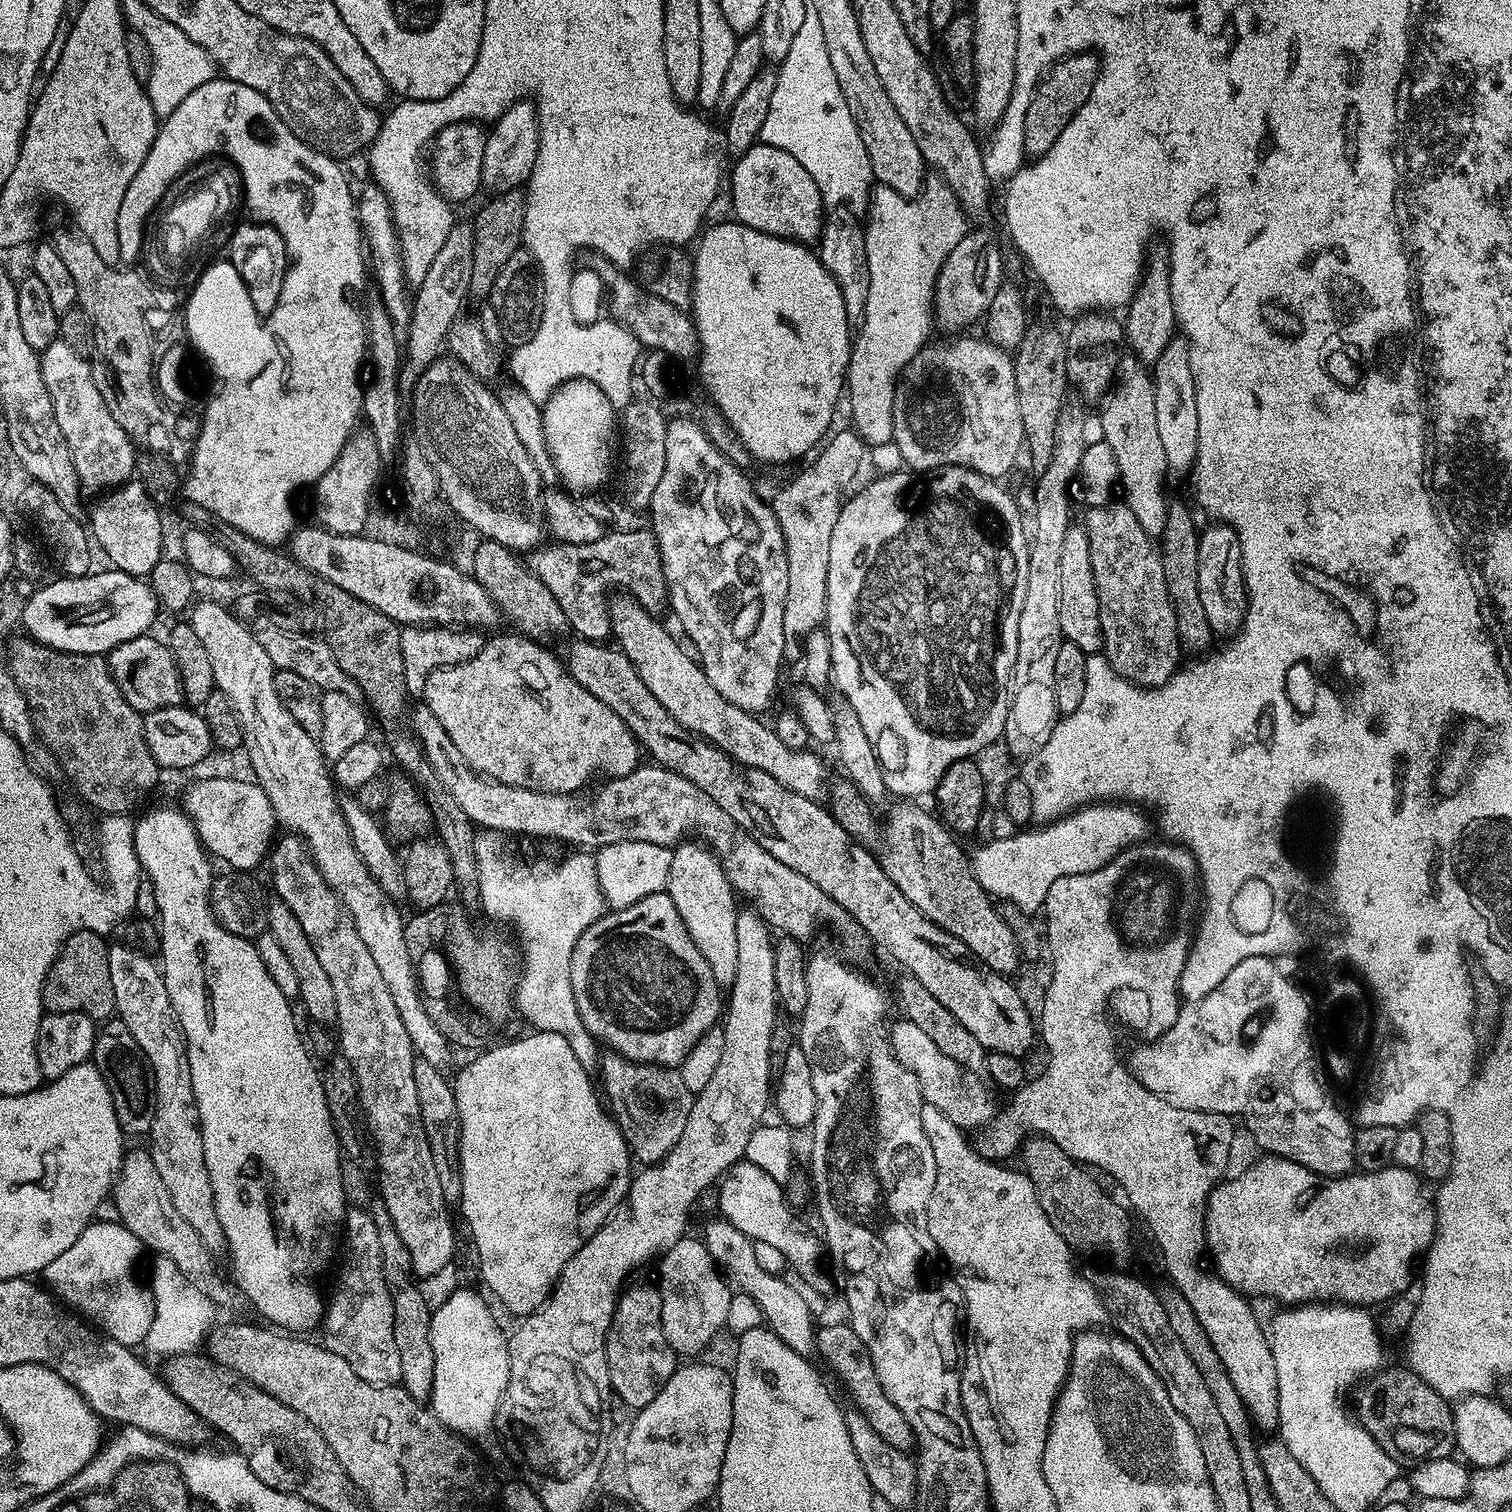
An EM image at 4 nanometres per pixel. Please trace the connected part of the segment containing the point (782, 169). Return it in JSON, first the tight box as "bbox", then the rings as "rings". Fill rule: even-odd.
{"bbox":[732,142,826,245],"rings":[[[757,142],[750,150],[743,152],[735,163],[732,168],[732,208],[739,223],[771,236],[783,236],[785,240],[798,240],[806,245],[819,241],[826,215],[826,201],[821,198],[814,178],[806,174],[798,158],[786,154],[786,150],[778,150],[778,146]]]}

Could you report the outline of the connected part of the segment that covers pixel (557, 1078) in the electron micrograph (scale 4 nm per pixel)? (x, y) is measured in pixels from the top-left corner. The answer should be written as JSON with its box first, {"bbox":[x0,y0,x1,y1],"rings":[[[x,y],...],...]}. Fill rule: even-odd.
{"bbox":[454,1031,634,1318],"rings":[[[533,1031],[533,1032],[532,1032],[532,1033],[531,1033],[531,1035],[532,1035],[532,1036],[524,1036],[524,1037],[522,1037],[522,1038],[521,1038],[521,1040],[512,1040],[512,1041],[510,1041],[510,1042],[509,1042],[509,1044],[500,1044],[500,1045],[498,1045],[498,1046],[497,1046],[497,1048],[492,1048],[492,1047],[489,1047],[489,1048],[488,1048],[488,1049],[487,1049],[487,1050],[484,1050],[484,1051],[481,1051],[481,1052],[480,1052],[480,1053],[479,1053],[479,1055],[478,1055],[478,1056],[477,1056],[477,1058],[475,1058],[475,1060],[474,1060],[474,1062],[472,1062],[472,1063],[471,1063],[471,1064],[469,1064],[469,1065],[467,1065],[467,1066],[466,1066],[466,1067],[464,1067],[464,1068],[461,1068],[461,1069],[459,1069],[459,1071],[457,1071],[457,1072],[456,1072],[456,1073],[455,1073],[455,1075],[457,1075],[457,1076],[456,1076],[456,1078],[455,1078],[455,1077],[454,1077],[454,1091],[455,1091],[455,1093],[456,1093],[456,1116],[457,1116],[457,1117],[458,1117],[458,1123],[459,1123],[459,1122],[460,1122],[460,1128],[458,1128],[458,1135],[459,1135],[459,1157],[460,1157],[460,1167],[459,1167],[459,1169],[458,1169],[458,1175],[460,1175],[460,1177],[458,1177],[458,1183],[459,1183],[459,1186],[460,1186],[460,1198],[459,1198],[459,1201],[458,1201],[458,1207],[460,1207],[460,1212],[461,1212],[461,1214],[462,1214],[462,1215],[464,1215],[464,1220],[465,1220],[465,1222],[466,1222],[466,1223],[468,1223],[468,1228],[469,1228],[469,1230],[470,1230],[470,1231],[472,1231],[472,1240],[473,1240],[473,1242],[474,1242],[474,1243],[476,1243],[476,1256],[477,1256],[477,1258],[478,1258],[478,1259],[480,1259],[480,1276],[481,1276],[481,1278],[482,1278],[482,1279],[484,1279],[484,1280],[485,1280],[485,1282],[486,1282],[486,1283],[488,1283],[488,1288],[489,1288],[489,1290],[490,1290],[490,1291],[492,1291],[492,1292],[493,1292],[493,1294],[494,1294],[494,1295],[496,1295],[496,1296],[497,1296],[497,1298],[498,1298],[498,1299],[500,1299],[500,1300],[501,1300],[501,1302],[502,1302],[502,1303],[504,1303],[504,1304],[505,1304],[505,1306],[506,1306],[506,1307],[508,1307],[508,1308],[509,1308],[509,1310],[510,1310],[510,1311],[512,1311],[512,1312],[513,1312],[513,1314],[514,1314],[514,1315],[516,1315],[516,1318],[523,1318],[523,1317],[525,1317],[525,1316],[529,1316],[529,1315],[530,1315],[530,1314],[531,1314],[531,1312],[534,1312],[534,1311],[536,1311],[536,1309],[538,1309],[538,1308],[540,1308],[540,1307],[542,1307],[542,1305],[543,1305],[543,1304],[544,1304],[544,1301],[545,1301],[545,1300],[547,1300],[547,1299],[548,1299],[548,1296],[549,1296],[549,1295],[550,1295],[550,1294],[551,1294],[551,1292],[552,1292],[552,1288],[553,1288],[553,1287],[554,1287],[554,1286],[555,1286],[555,1285],[556,1285],[556,1282],[557,1282],[557,1280],[559,1280],[559,1278],[560,1278],[560,1276],[561,1276],[561,1275],[562,1275],[562,1274],[563,1274],[563,1273],[564,1273],[564,1267],[565,1267],[565,1266],[566,1266],[566,1262],[570,1262],[570,1258],[571,1258],[571,1257],[572,1257],[572,1255],[574,1255],[574,1253],[576,1253],[576,1252],[577,1252],[577,1251],[578,1251],[578,1250],[582,1250],[582,1246],[583,1246],[583,1245],[584,1245],[584,1243],[586,1243],[586,1242],[587,1242],[587,1240],[589,1240],[589,1239],[590,1239],[590,1237],[592,1237],[592,1236],[593,1236],[593,1235],[594,1235],[594,1234],[595,1234],[595,1232],[598,1232],[598,1231],[599,1231],[599,1230],[600,1230],[600,1227],[602,1227],[602,1226],[603,1226],[603,1224],[604,1224],[604,1223],[606,1223],[606,1222],[607,1222],[607,1221],[608,1221],[608,1216],[609,1216],[609,1214],[611,1214],[611,1212],[613,1212],[613,1210],[614,1210],[614,1209],[616,1209],[616,1208],[617,1208],[617,1206],[618,1206],[618,1205],[619,1205],[619,1204],[620,1204],[620,1203],[622,1203],[622,1202],[623,1202],[623,1200],[624,1200],[624,1195],[626,1195],[626,1193],[627,1193],[627,1192],[628,1192],[628,1185],[629,1185],[629,1184],[631,1184],[631,1183],[632,1183],[632,1177],[633,1177],[633,1175],[634,1175],[634,1167],[633,1167],[633,1168],[632,1168],[632,1164],[633,1164],[633,1165],[634,1165],[634,1160],[633,1160],[633,1157],[632,1157],[632,1156],[631,1156],[631,1155],[630,1155],[630,1149],[629,1149],[629,1146],[628,1146],[628,1142],[627,1142],[627,1140],[625,1140],[625,1138],[624,1138],[624,1133],[623,1133],[623,1132],[621,1132],[621,1131],[620,1131],[620,1126],[619,1126],[619,1124],[617,1124],[617,1123],[616,1123],[616,1121],[615,1121],[615,1119],[614,1119],[614,1117],[613,1117],[613,1115],[612,1115],[612,1113],[611,1113],[611,1111],[609,1111],[609,1109],[608,1109],[608,1108],[607,1108],[607,1107],[606,1107],[606,1104],[605,1104],[605,1101],[604,1101],[604,1100],[603,1100],[603,1099],[602,1099],[602,1096],[601,1096],[601,1093],[600,1093],[600,1092],[599,1092],[599,1091],[598,1091],[598,1088],[597,1088],[597,1092],[598,1092],[598,1093],[596,1093],[596,1088],[595,1088],[595,1086],[594,1086],[594,1085],[592,1085],[592,1080],[591,1080],[591,1078],[590,1078],[590,1077],[588,1077],[588,1076],[591,1076],[591,1075],[590,1075],[590,1072],[589,1072],[589,1069],[587,1069],[587,1068],[584,1068],[584,1067],[583,1067],[583,1066],[582,1066],[582,1062],[578,1062],[578,1058],[577,1058],[577,1057],[576,1057],[576,1055],[575,1055],[575,1054],[574,1054],[574,1050],[570,1050],[570,1042],[566,1042],[566,1038],[562,1038],[562,1034],[554,1034],[554,1033],[553,1033],[553,1032],[537,1032],[537,1031]]]}

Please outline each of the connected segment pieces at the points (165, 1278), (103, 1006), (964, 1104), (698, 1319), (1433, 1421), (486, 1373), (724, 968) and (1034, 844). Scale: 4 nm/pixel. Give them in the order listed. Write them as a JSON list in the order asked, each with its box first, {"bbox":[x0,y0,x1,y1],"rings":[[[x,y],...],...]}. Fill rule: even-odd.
[{"bbox":[146,1255,214,1354],"rings":[[[157,1255],[155,1259],[150,1295],[156,1306],[156,1317],[150,1326],[146,1348],[152,1352],[164,1352],[163,1354],[195,1353],[196,1344],[203,1345],[213,1327],[214,1305],[206,1298],[206,1294],[202,1294],[202,1290],[198,1290],[195,1284],[182,1274],[182,1270],[178,1270],[178,1266],[174,1266],[170,1258]]]},{"bbox":[44,932,116,1022],"rings":[[[76,932],[60,949],[60,957],[54,962],[44,983],[44,1007],[48,1012],[81,1012],[97,1022],[103,1022],[116,1012],[114,985],[110,976],[109,941],[98,932]]]},{"bbox":[890,1018,998,1130],"rings":[[[907,1018],[899,1019],[893,1019],[890,1024],[892,1049],[902,1066],[906,1066],[918,1078],[925,1104],[938,1106],[938,1110],[942,1110],[942,1114],[946,1114],[948,1120],[961,1130],[980,1130],[991,1125],[998,1110],[987,1086],[980,1081],[981,1073],[963,1068],[958,1062],[954,1062],[954,1058],[946,1058],[946,1054],[942,1054],[942,1050],[938,1050],[934,1041],[918,1026],[914,1026],[914,1022]]]},{"bbox":[658,1238,733,1357],"rings":[[[685,1238],[678,1241],[659,1257],[659,1264],[658,1287],[662,1298],[662,1330],[666,1334],[666,1342],[670,1342],[677,1357],[699,1357],[707,1344],[725,1331],[733,1289],[706,1250],[703,1239]]]},{"bbox":[1354,1367,1456,1462],"rings":[[[1407,1367],[1387,1368],[1367,1377],[1355,1389],[1354,1415],[1360,1425],[1393,1458],[1405,1456],[1411,1462],[1449,1459],[1456,1448],[1453,1405]]]},{"bbox":[430,1286,509,1437],"rings":[[[464,1286],[446,1302],[435,1305],[430,1322],[430,1346],[434,1346],[434,1386],[430,1407],[453,1432],[465,1437],[493,1435],[498,1424],[500,1399],[508,1389],[509,1337],[496,1325],[492,1312]]]},{"bbox":[666,842,738,986],"rings":[[[700,842],[688,843],[675,845],[666,891],[674,906],[678,906],[678,914],[682,914],[682,922],[694,946],[698,946],[702,958],[710,962],[710,970],[714,970],[716,981],[721,986],[731,986],[734,974],[738,974],[738,896],[712,849]]]},{"bbox":[972,802,1148,914],"rings":[[[1128,802],[1112,803],[1116,804],[1088,804],[1057,817],[1038,830],[1022,830],[1006,839],[989,839],[972,856],[976,880],[984,892],[995,899],[1014,904],[1029,914],[1038,912],[1058,878],[1092,873],[1125,848],[1147,837],[1148,822],[1139,807]]]}]

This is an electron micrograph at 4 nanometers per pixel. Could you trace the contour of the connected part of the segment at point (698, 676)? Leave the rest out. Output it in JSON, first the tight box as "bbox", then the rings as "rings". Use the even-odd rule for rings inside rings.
{"bbox":[610,594,830,801],"rings":[[[628,594],[622,595],[624,596],[618,600],[613,599],[610,604],[611,635],[614,640],[616,636],[615,643],[619,651],[630,658],[642,682],[646,682],[650,694],[654,694],[654,698],[658,698],[658,702],[666,706],[668,713],[683,728],[704,737],[715,748],[721,748],[737,764],[745,764],[770,774],[774,782],[782,782],[786,790],[794,790],[794,794],[802,798],[823,801],[830,779],[828,780],[823,762],[812,750],[786,746],[786,742],[782,742],[782,738],[778,738],[775,731],[769,725],[767,728],[760,718],[751,712],[743,712],[738,706],[722,698],[722,694],[718,694],[718,690],[714,690],[714,686],[706,678],[703,667],[691,655],[688,657],[684,653],[683,646],[656,621],[659,619],[641,608],[639,600]]]}

